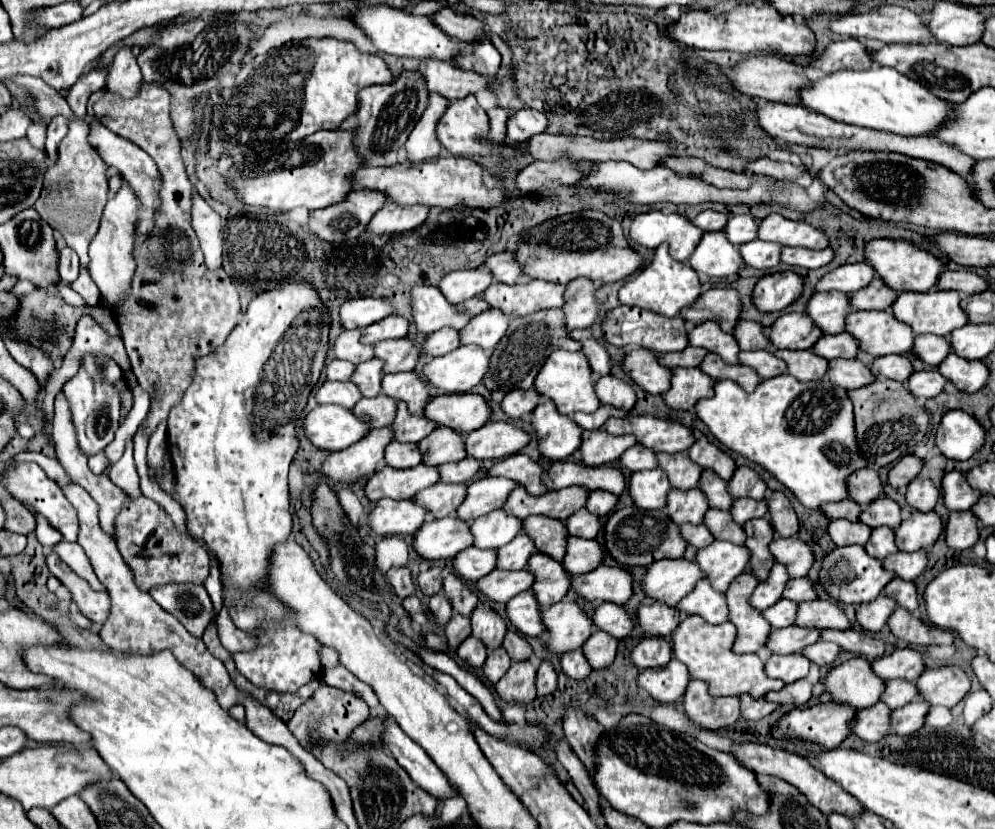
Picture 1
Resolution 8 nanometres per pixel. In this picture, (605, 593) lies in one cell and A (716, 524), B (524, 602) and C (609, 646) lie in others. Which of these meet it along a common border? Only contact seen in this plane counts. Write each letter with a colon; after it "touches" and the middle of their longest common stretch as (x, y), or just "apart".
A: apart
B: apart
C: apart

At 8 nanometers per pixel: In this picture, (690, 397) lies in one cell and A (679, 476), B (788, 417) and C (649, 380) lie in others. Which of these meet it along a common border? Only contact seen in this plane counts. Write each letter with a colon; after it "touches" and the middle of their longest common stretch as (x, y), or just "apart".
A: apart
B: touches (705, 397)
C: touches (669, 383)

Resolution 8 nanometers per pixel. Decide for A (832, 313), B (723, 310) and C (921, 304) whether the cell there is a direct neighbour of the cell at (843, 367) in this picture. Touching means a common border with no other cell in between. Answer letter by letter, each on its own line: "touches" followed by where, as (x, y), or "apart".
A: apart
B: apart
C: apart

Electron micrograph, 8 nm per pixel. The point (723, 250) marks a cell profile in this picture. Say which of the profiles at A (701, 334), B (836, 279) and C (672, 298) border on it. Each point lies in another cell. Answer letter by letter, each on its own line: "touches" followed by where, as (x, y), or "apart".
A: apart
B: apart
C: touches (692, 268)

